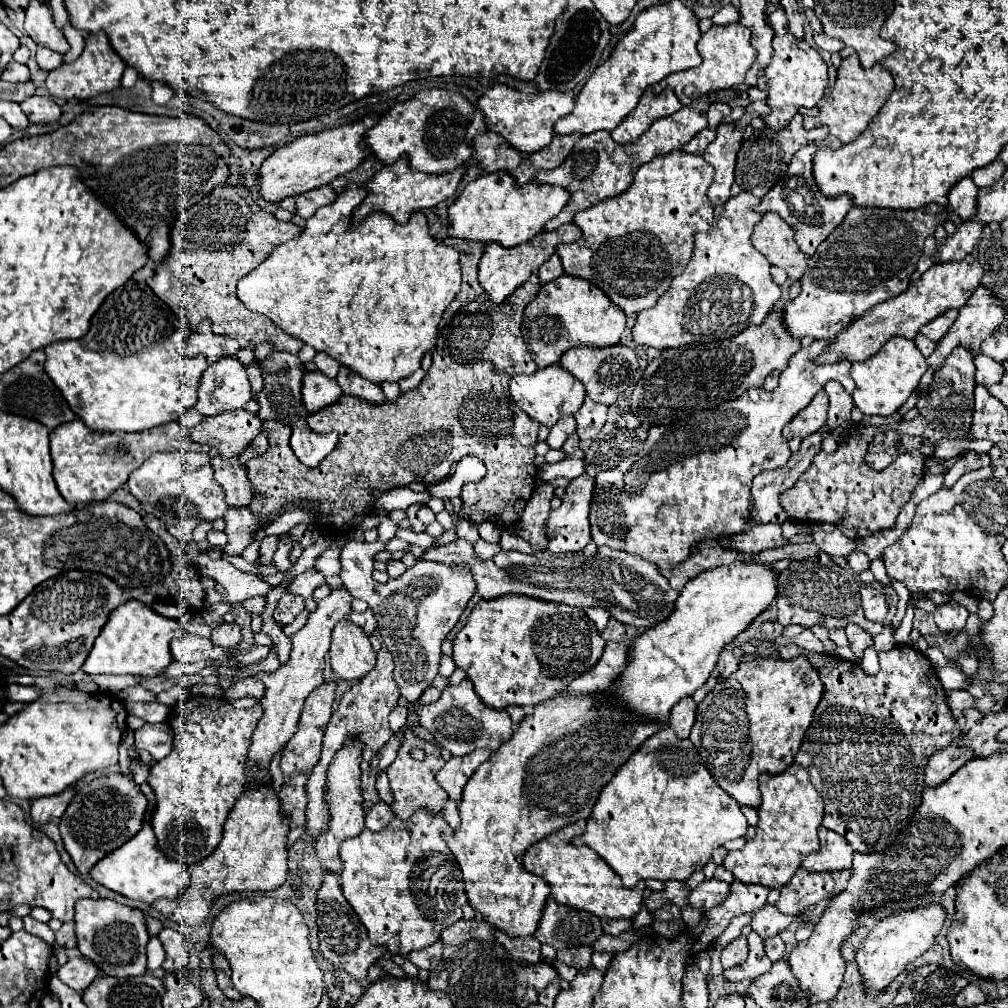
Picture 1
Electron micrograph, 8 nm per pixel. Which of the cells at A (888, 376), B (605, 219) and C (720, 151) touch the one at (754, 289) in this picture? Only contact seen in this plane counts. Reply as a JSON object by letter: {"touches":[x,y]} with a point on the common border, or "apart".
{"A":"apart","B":{"touches":[685,266]},"C":{"touches":[722,203]}}

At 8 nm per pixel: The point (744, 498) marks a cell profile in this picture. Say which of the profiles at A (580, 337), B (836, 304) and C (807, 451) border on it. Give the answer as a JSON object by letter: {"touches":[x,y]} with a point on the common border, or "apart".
{"A":"apart","B":{"touches":[824,338]},"C":{"touches":[752,481]}}

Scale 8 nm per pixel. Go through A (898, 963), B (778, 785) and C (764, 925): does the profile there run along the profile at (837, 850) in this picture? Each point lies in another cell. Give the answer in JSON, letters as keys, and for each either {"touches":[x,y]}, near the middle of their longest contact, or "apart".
{"A":"apart","B":{"touches":[815,850]},"C":"apart"}

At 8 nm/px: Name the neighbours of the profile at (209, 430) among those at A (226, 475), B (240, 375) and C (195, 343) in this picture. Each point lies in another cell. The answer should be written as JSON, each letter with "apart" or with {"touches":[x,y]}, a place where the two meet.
{"A":{"touches":[226,457]},"B":{"touches":[223,411]},"C":"apart"}

